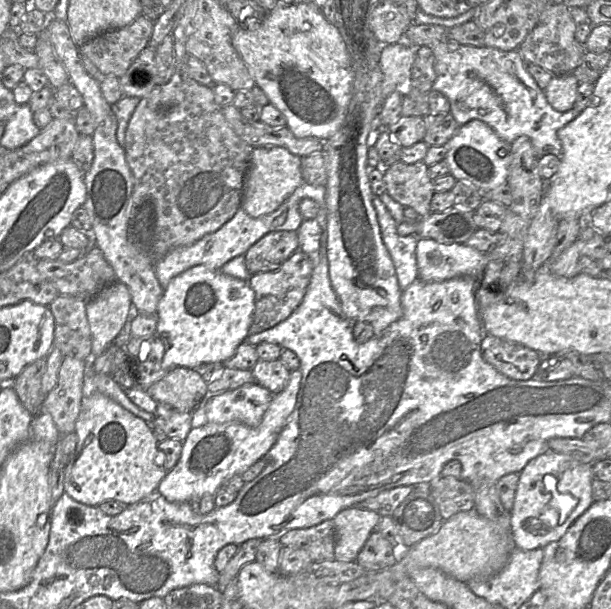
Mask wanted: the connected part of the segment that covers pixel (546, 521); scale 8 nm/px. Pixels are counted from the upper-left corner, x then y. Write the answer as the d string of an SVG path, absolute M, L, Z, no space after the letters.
M547 450L528 462L520 472L513 508L510 511L511 541L515 548L543 549L547 544L558 541L578 517L594 503L592 482L595 476L592 465L583 464L568 455L558 454L552 450Z

